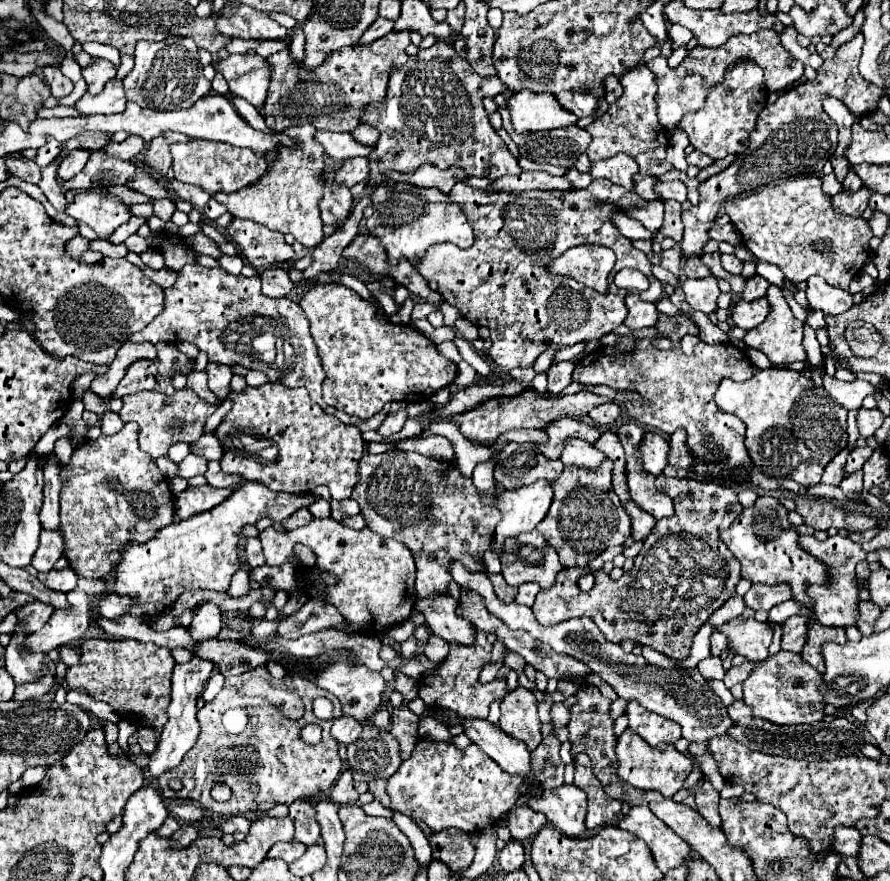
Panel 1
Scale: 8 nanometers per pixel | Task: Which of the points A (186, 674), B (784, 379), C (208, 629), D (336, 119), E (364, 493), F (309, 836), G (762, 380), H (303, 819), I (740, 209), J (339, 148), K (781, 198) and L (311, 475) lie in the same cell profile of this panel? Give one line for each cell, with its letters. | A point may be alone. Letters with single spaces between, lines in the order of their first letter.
A
B G
C
D
E
F H
I K
J
L

